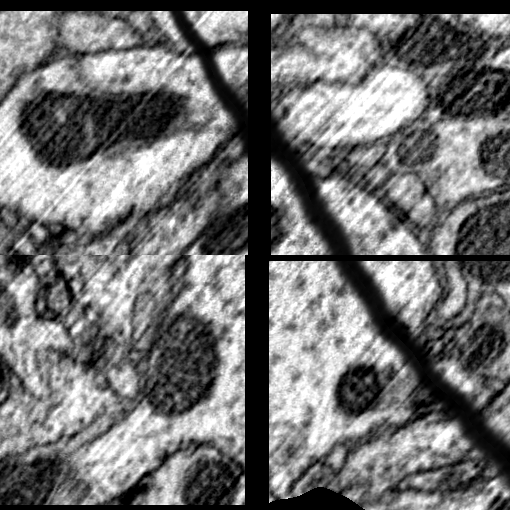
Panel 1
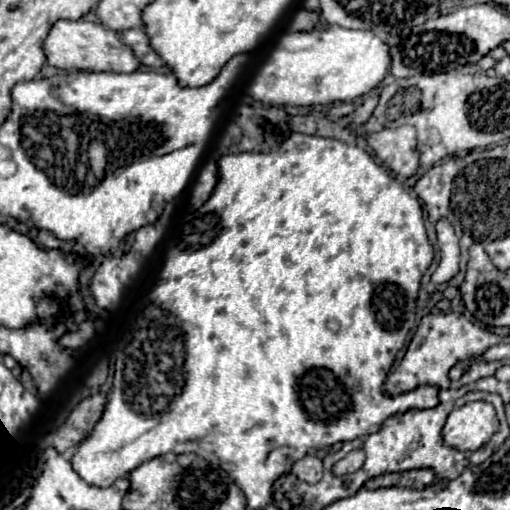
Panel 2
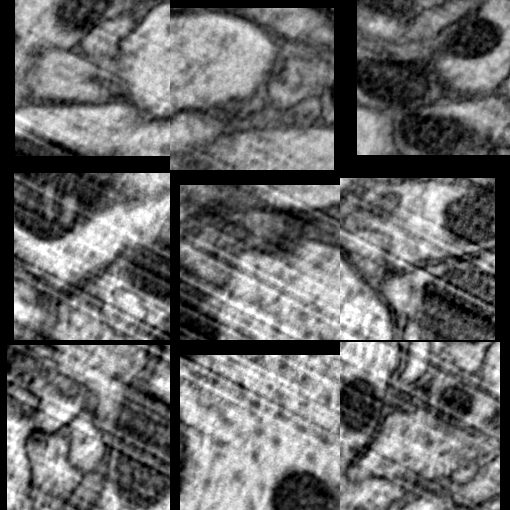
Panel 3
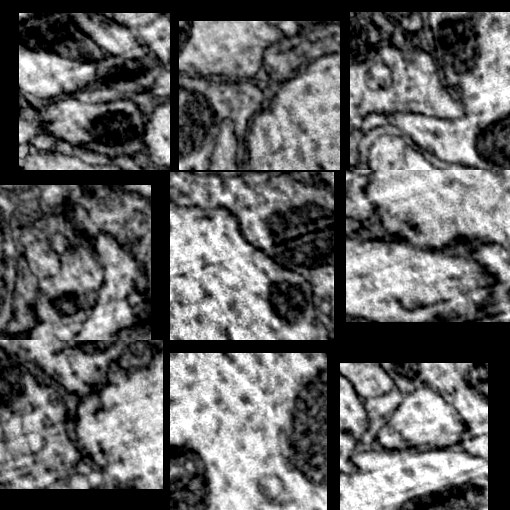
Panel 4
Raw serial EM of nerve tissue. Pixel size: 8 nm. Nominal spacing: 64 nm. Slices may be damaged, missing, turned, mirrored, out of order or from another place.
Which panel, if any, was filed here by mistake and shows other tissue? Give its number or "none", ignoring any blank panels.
none

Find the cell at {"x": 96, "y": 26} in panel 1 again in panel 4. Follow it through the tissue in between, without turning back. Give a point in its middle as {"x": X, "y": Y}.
{"x": 423, "y": 419}

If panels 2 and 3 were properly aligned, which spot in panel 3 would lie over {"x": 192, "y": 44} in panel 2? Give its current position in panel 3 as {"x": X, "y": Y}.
{"x": 162, "y": 73}

